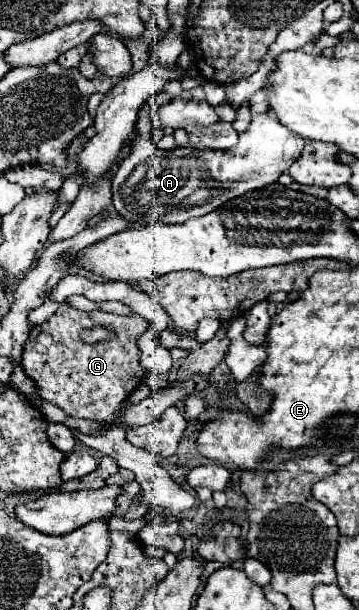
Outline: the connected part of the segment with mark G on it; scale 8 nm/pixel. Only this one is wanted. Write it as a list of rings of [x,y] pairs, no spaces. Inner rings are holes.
[[[61,304],[57,312],[41,326],[35,326],[23,346],[23,358],[21,366],[25,374],[41,388],[41,398],[47,402],[57,404],[61,410],[65,410],[73,418],[89,418],[89,420],[99,420],[99,422],[111,422],[117,414],[117,410],[123,404],[123,398],[127,398],[143,378],[143,368],[141,368],[141,350],[137,346],[137,338],[147,330],[147,320],[143,316],[117,316],[109,314],[103,310],[93,310],[93,312],[83,312],[73,308],[71,304]],[[95,326],[105,326],[113,330],[113,338],[97,342],[97,344],[87,344],[81,340],[83,330],[95,328]]]

